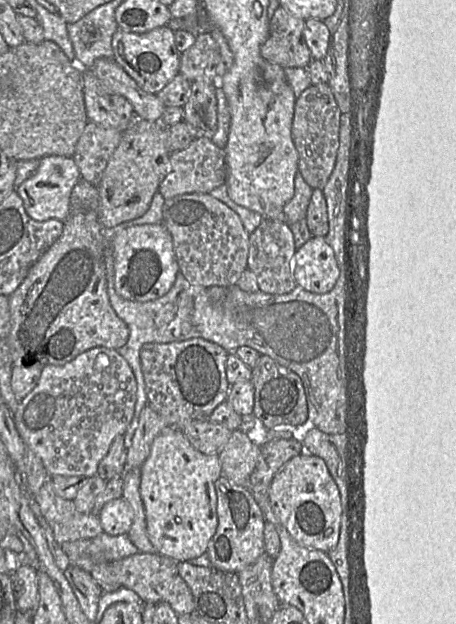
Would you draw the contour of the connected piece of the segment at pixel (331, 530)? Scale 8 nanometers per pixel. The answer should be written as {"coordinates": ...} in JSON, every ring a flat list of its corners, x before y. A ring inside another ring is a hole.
{"coordinates":[[302,453,291,458,273,477,268,496,279,523,299,545,326,554,336,547,342,516,340,492,321,458]]}

